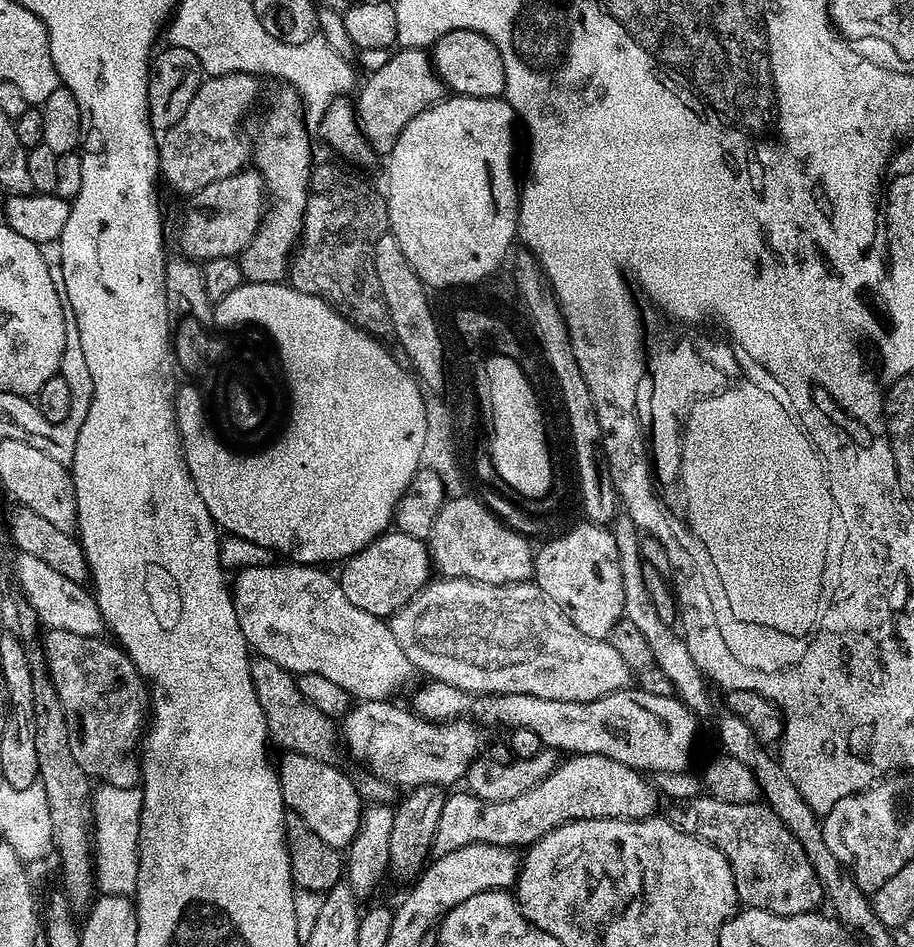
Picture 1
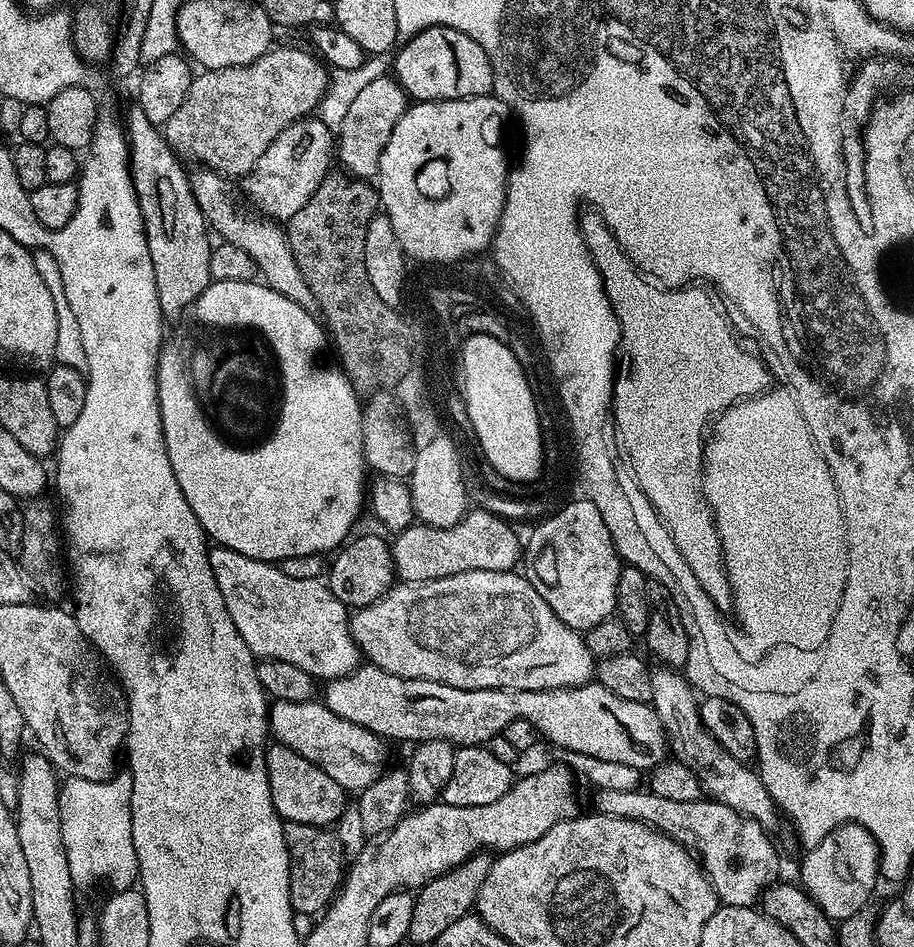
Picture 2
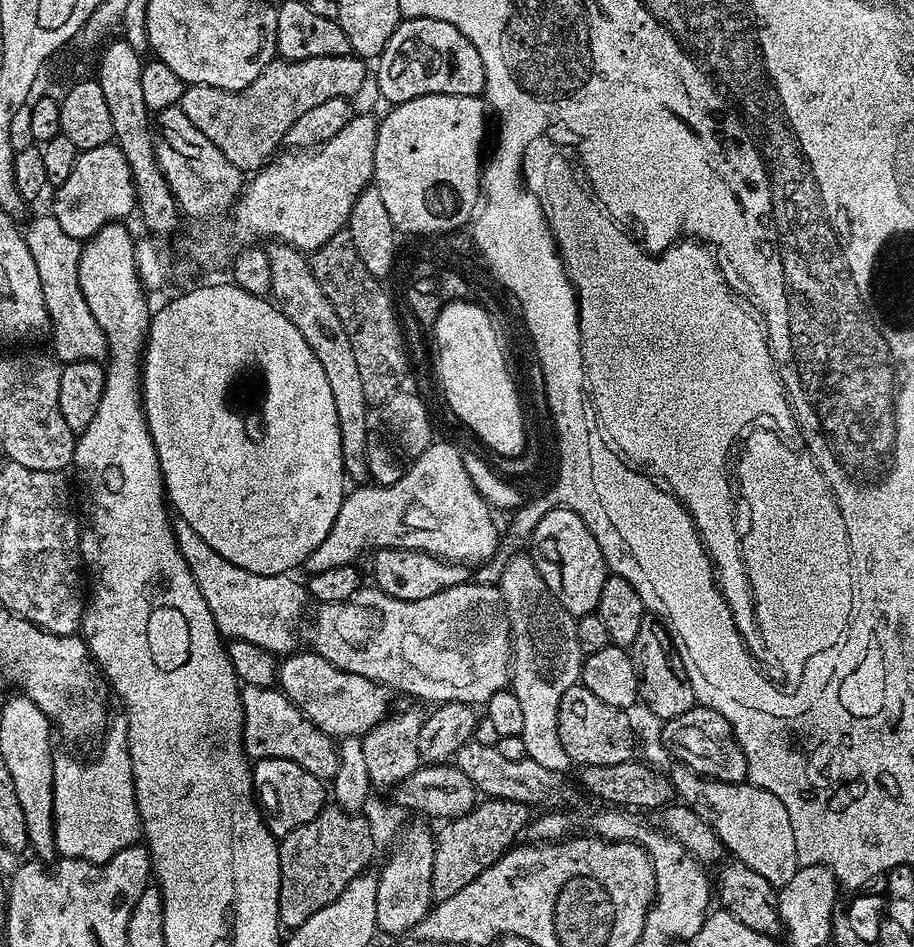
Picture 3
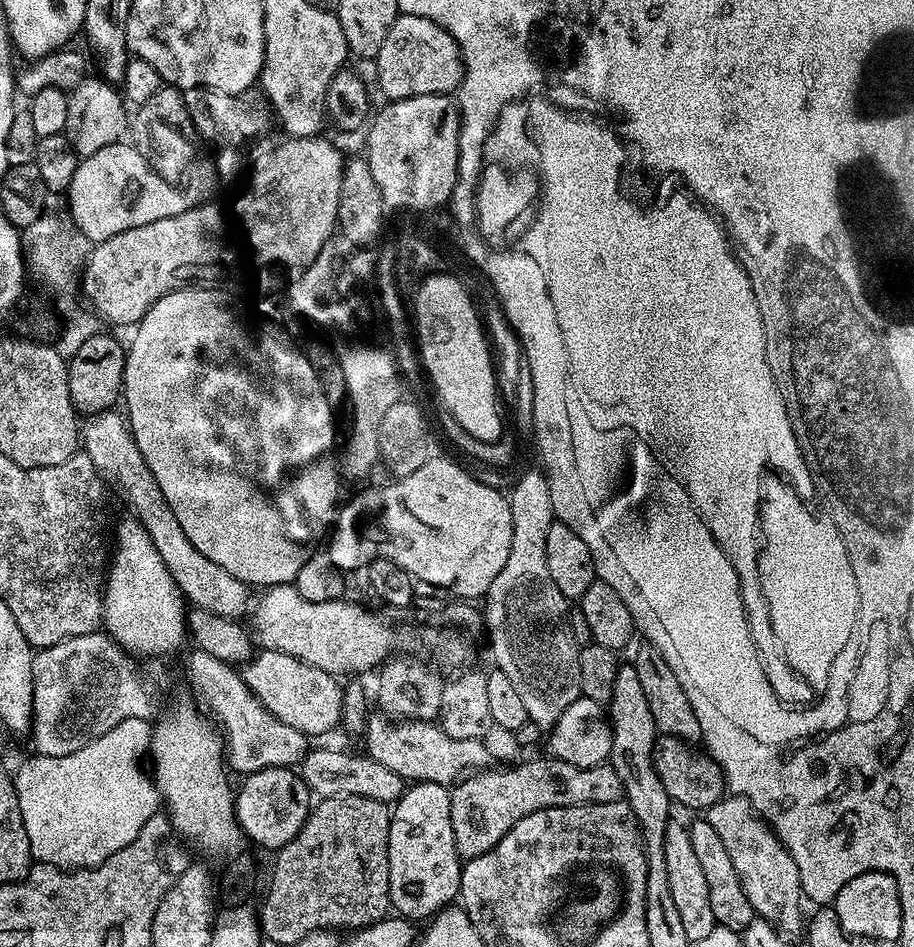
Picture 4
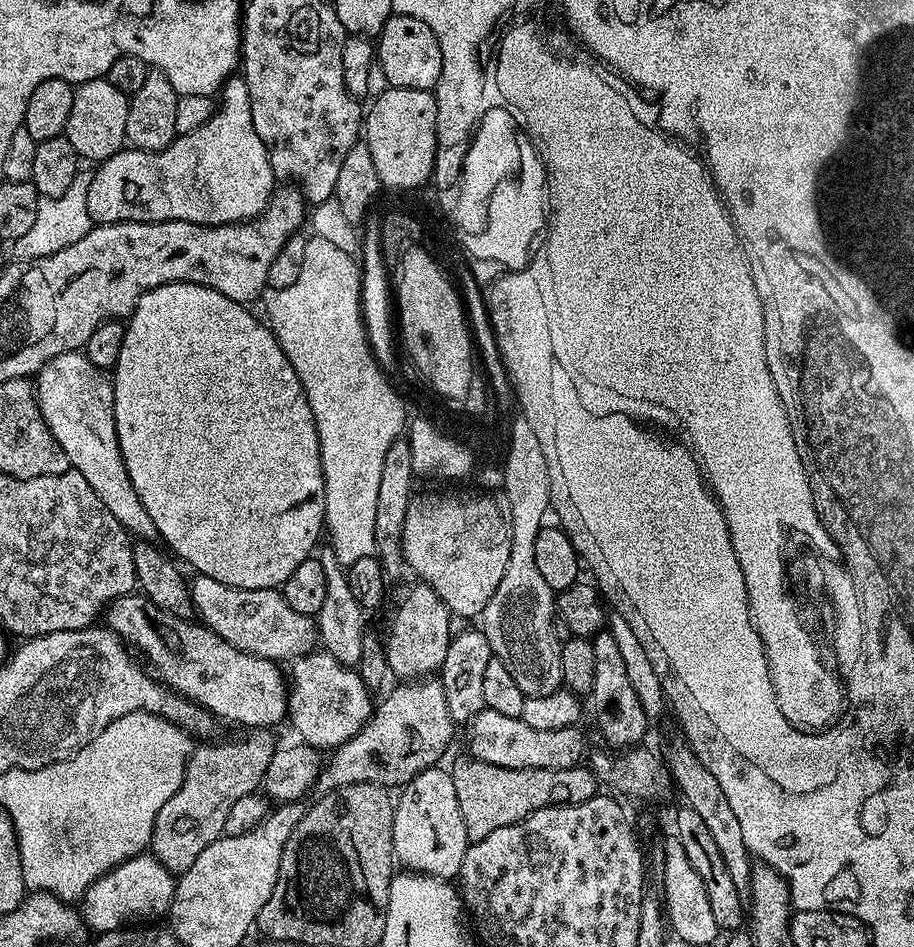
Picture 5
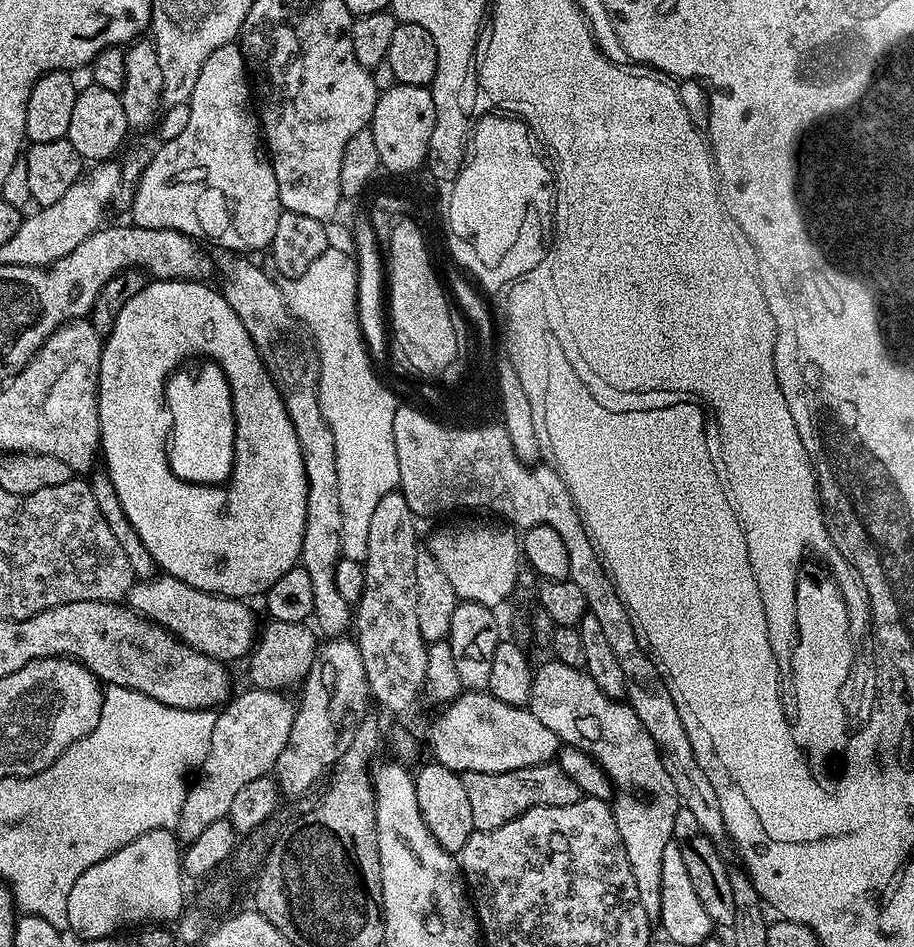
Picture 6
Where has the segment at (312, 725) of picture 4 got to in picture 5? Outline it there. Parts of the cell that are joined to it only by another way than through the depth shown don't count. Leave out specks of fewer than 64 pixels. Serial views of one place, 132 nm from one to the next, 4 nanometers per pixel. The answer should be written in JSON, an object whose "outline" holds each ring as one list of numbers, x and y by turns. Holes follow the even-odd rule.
{"outline":[[129,594,108,605,106,624,141,657,148,659,151,675,164,687,200,705,217,721,233,720,236,724,245,724,245,729,255,730,271,729,272,724,287,717,289,685,277,661,258,658,230,646,230,642,203,624,175,617,143,594]]}

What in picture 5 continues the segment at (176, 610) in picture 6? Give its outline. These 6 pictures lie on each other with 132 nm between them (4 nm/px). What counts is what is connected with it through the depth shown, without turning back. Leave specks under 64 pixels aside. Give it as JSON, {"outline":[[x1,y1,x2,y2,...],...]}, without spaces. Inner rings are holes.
{"outline":[[199,574,191,577,190,587,199,623,211,632,218,633,223,640,230,642,230,646,241,648,258,658,277,662,291,662,317,647,315,619,306,614,298,614,298,610,290,610,290,606,284,601,283,591,274,588,233,588]]}

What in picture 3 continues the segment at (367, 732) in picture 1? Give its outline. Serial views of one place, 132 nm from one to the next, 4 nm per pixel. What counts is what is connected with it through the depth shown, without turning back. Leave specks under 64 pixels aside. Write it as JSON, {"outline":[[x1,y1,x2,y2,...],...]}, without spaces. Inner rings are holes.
{"outline":[[245,684,240,689,240,701,242,702,242,710,244,711,244,754,253,761,265,760,266,758,286,758,290,762,298,762,298,766,302,766,302,770,310,770,310,774,314,774,319,780,325,782,331,781,333,774,338,770,339,754,337,752,337,741,333,737,328,736,322,730,318,730,318,726,314,726,314,722,310,722,310,718,306,718,302,714,302,710,298,710,298,706,294,706,294,702,290,702,290,698,280,691,279,687,273,686,269,688,259,688]]}

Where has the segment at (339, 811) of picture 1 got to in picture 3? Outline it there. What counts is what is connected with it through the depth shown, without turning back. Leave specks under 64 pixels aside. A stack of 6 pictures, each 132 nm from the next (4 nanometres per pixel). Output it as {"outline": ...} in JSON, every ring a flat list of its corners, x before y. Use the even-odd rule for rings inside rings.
{"outline":[[286,758,255,761,252,764,252,790,256,794,264,823,277,838,283,838,290,834,290,830,310,822,310,818,314,818,326,807,325,781,310,774,310,770,302,770,298,762,290,762]]}

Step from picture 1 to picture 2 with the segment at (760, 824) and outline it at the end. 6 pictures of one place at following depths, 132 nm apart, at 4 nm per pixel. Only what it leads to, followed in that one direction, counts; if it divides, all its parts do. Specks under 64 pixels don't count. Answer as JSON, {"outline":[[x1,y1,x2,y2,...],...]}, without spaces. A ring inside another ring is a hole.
{"outline":[[647,790,627,791,597,791,595,811,601,816,613,816,614,818,626,818,627,820,640,820,644,824,655,828,663,836,669,836,676,840,682,847,698,854,698,859,716,892,716,899,724,906,753,907,764,895,767,888,777,883,780,872,780,856,772,845,769,829,754,822,749,816,739,816,730,806,720,804,711,798,701,798,694,802,674,802,671,798,661,798]]}

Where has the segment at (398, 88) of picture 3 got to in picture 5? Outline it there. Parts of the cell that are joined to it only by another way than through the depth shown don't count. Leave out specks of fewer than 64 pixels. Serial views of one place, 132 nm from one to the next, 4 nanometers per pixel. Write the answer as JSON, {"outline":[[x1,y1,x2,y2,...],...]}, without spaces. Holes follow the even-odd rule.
{"outline":[[394,14,380,31,375,45,376,60,382,66,382,74,386,74,388,87,413,88,423,92,435,89,442,74,442,50,440,40,434,38,434,30,426,26,424,20]]}

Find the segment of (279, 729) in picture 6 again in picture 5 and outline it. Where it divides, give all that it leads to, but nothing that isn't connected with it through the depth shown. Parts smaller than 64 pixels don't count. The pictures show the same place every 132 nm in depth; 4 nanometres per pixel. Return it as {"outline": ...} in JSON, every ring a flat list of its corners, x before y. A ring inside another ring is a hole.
{"outline":[[258,728,247,733,245,740,224,740,221,744,208,744,212,742,204,742,201,746,193,747,192,757,188,759,188,765,184,767,184,781,179,790,170,798,170,802,166,802,166,806,162,806,162,810,158,810,158,818,154,822,154,830,152,831,152,842,150,845,151,855,156,857,158,862,162,862,166,866,166,870,173,874,185,872,190,866,194,866,194,858,198,858,198,854,202,854,202,850,206,850,206,846,210,846,210,842,219,840,224,835,224,827,226,826,226,814,230,814,230,809,234,807,234,802,238,802,238,798,246,798,253,795,263,785,264,775,266,774,266,766,270,766,270,758,275,754,278,747,278,741,272,737,273,733,267,728]]}

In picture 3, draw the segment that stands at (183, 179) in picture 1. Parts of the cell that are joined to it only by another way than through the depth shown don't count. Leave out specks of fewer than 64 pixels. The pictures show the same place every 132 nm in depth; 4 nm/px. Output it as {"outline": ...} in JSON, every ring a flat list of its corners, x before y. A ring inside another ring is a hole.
{"outline":[[355,54,305,60,277,58,270,61,250,86,237,92,189,84,178,107,222,154,226,154,228,161,234,162,245,174,255,174,277,155,276,147,285,143,290,126,294,126,306,110,314,110,314,106,330,98,354,98,359,94,362,82,370,75,370,68,364,64,367,63]]}

